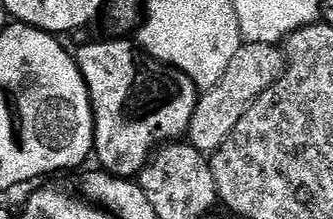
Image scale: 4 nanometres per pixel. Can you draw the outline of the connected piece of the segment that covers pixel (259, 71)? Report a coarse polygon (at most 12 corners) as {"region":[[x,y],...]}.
{"region":[[243,43],[205,90],[188,144],[213,155],[285,73],[278,45]]}

